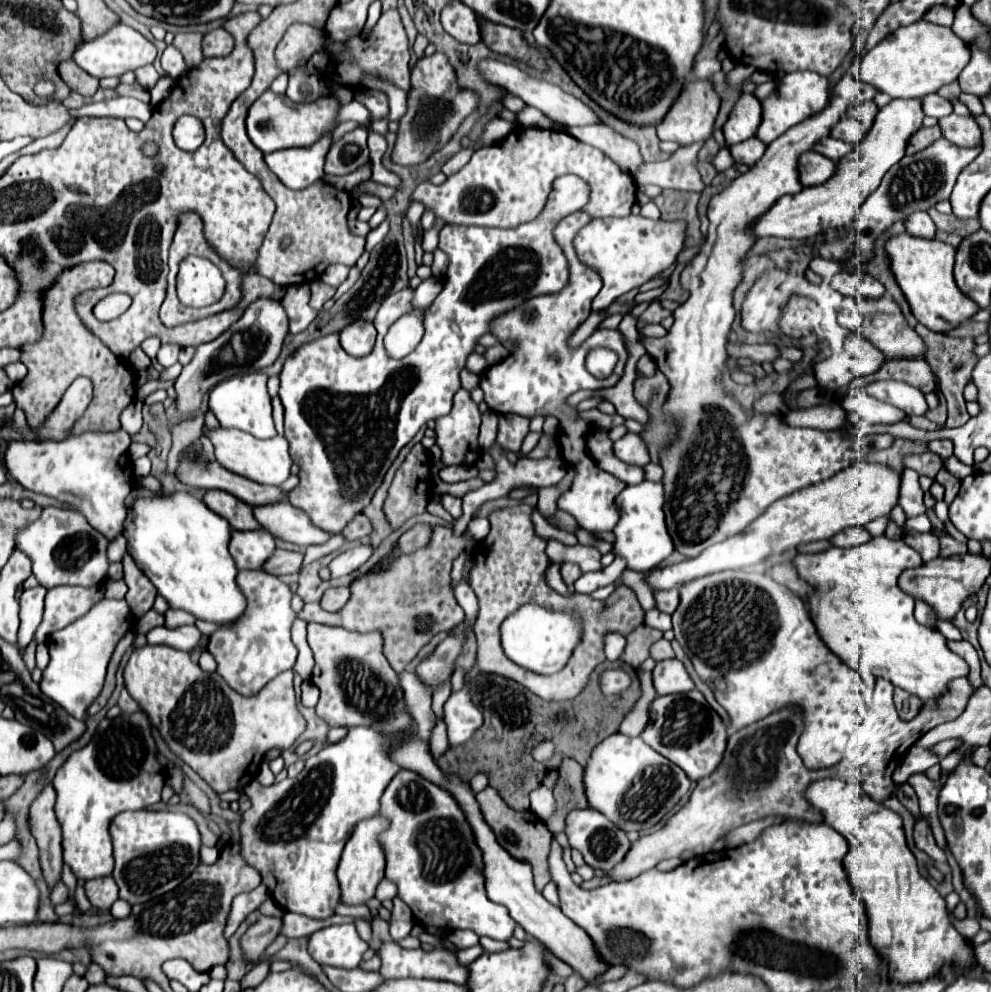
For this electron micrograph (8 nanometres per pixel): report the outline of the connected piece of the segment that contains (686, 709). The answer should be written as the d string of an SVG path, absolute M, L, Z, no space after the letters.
M698 689L680 695L656 697L650 705L650 721L640 737L662 757L676 763L692 781L710 775L722 761L726 749L726 727L718 713L706 703Z

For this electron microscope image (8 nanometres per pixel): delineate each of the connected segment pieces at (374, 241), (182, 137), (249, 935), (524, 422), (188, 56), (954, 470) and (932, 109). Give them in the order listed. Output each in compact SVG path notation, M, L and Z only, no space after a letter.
M384 220L376 229L372 230L366 237L365 251L371 251L388 233L390 227L387 220Z
M180 117L174 127L174 141L184 151L196 151L196 147L204 141L204 127L196 117Z
M262 917L258 923L250 925L248 931L242 935L242 955L244 961L254 963L260 959L264 949L276 939L282 921L274 917Z
M500 415L498 439L496 441L504 449L518 453L520 445L522 445L522 439L528 433L528 423L530 423L530 419L520 417L520 415Z
M176 33L172 41L172 45L178 47L178 51L184 55L188 67L196 67L204 59L200 43L202 43L202 33Z
M956 457L946 459L946 461L944 461L944 465L948 467L948 471L950 471L952 475L956 475L956 477L960 477L960 479L964 479L964 477L968 477L968 475L972 475L972 473L974 473L974 469L972 469L972 467L968 467L968 465L964 465L964 463L956 461Z
M932 93L932 95L928 95L928 97L922 99L922 111L924 111L924 115L940 119L940 117L952 113L952 105L950 105L948 99L940 97L938 93Z

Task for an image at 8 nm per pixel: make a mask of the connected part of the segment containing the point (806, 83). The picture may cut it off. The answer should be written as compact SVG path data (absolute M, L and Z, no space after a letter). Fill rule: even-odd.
M794 71L786 73L782 79L776 81L776 89L772 97L762 101L762 121L760 129L756 131L756 137L764 141L766 145L778 139L782 133L786 133L790 127L802 123L804 119L812 117L814 113L822 111L828 101L828 79L814 73L814 71Z

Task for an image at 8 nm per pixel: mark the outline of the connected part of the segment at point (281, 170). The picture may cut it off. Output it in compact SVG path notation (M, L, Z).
M324 135L316 145L304 149L284 149L268 153L264 159L270 171L290 189L306 189L324 175L324 159L330 149L332 135Z

